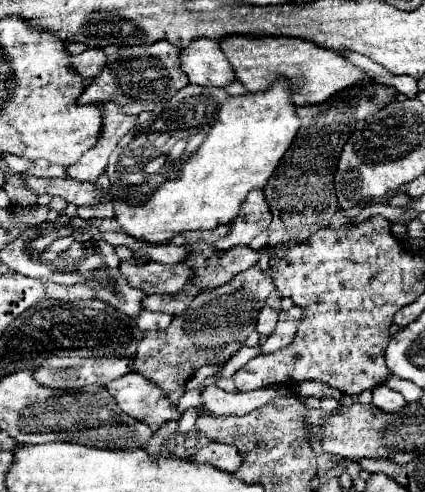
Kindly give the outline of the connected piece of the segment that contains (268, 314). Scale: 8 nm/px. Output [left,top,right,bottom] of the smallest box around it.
[256,305,278,335]

